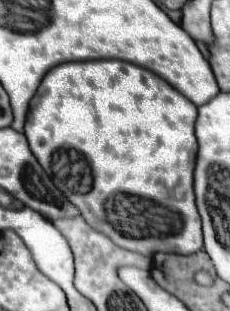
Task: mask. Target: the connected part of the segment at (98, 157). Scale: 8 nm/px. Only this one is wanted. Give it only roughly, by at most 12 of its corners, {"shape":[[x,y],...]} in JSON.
{"shape":[[115,59],[56,65],[24,135],[92,229],[192,255],[196,105]]}

